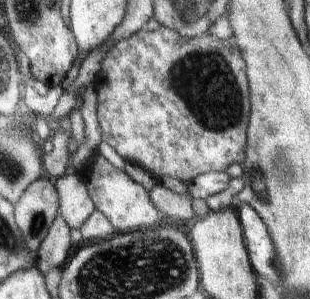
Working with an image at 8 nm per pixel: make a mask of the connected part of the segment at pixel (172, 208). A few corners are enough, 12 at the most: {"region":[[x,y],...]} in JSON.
{"region":[[159,182],[151,190],[152,201],[164,215],[190,221],[192,194],[178,194]]}

